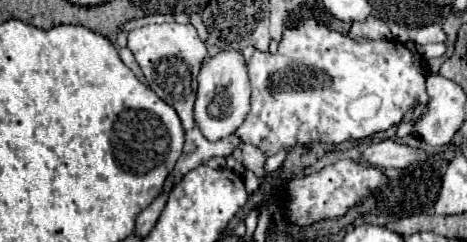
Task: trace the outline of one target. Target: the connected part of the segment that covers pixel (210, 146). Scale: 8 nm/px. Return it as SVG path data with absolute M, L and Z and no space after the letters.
M198 126L188 130L182 156L178 158L178 164L174 166L174 172L170 172L170 176L166 178L166 184L162 186L162 192L168 192L174 186L174 182L178 182L186 172L206 164L212 156L230 156L232 150L236 148L236 144L240 144L240 140L236 136L228 136L228 138L222 138L222 140L210 142L202 136Z

